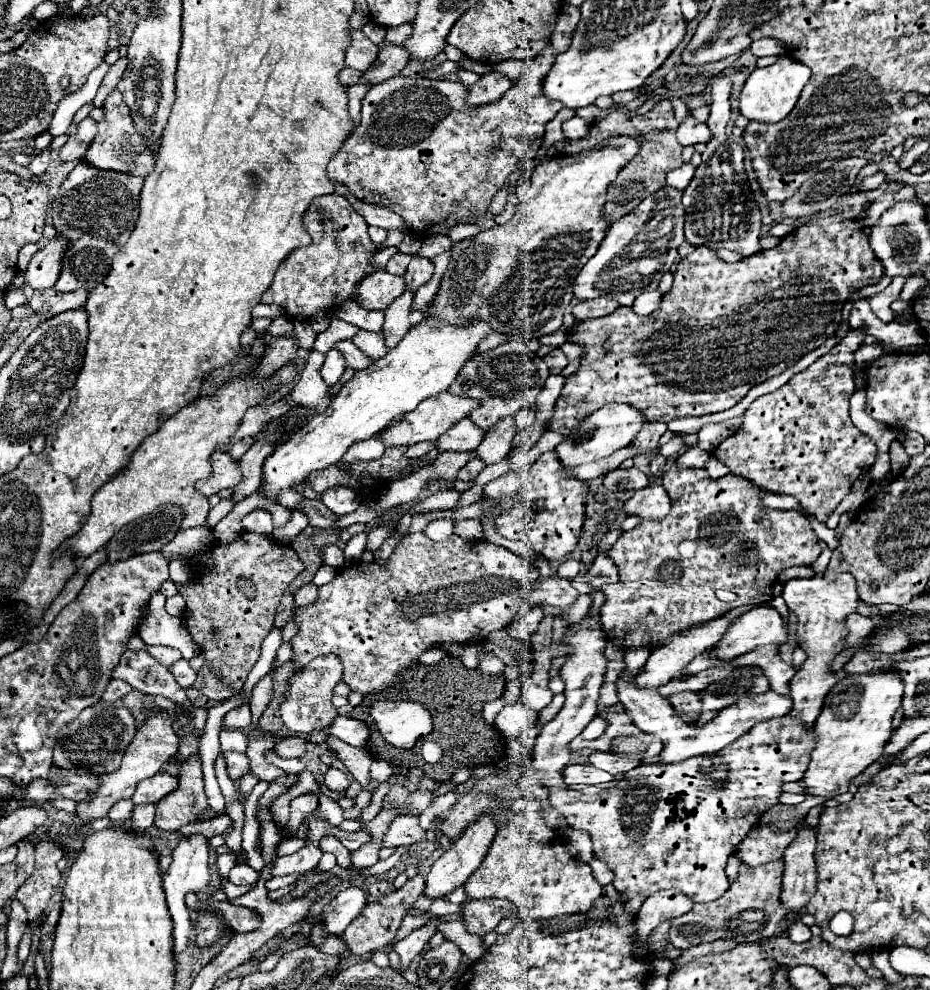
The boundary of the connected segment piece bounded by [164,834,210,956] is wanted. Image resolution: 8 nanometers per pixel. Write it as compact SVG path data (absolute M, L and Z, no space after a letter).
M192 834L188 838L184 838L174 850L172 850L172 864L168 866L166 874L164 874L164 892L166 892L166 902L168 902L168 910L170 916L174 920L174 954L178 956L190 942L190 936L194 932L192 920L190 920L190 912L186 908L184 896L188 892L204 892L206 886L210 882L210 866L208 866L208 844L206 844L206 836L202 834Z

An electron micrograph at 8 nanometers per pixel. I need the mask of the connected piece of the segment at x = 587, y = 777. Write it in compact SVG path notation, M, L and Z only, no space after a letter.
M568 766L562 772L562 780L564 784L584 784L584 786L592 786L592 784L606 784L612 780L612 776L604 770L598 770L594 766Z

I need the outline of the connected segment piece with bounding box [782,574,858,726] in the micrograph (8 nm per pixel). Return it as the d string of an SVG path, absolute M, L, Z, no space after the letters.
M816 574L808 580L788 580L784 584L782 598L786 606L798 616L796 642L808 654L806 662L796 670L794 678L790 680L790 696L794 700L794 708L788 716L802 718L806 726L812 726L822 710L826 694L838 682L836 674L830 670L830 662L836 654L844 650L848 636L848 628L844 622L858 608L856 580L852 578L852 574L840 574L836 582L828 582L822 574Z

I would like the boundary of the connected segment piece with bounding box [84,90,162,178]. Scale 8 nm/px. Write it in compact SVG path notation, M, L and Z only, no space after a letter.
M112 90L110 96L106 98L104 106L104 116L102 120L98 120L98 134L94 136L90 148L84 154L84 160L94 166L94 168L102 168L102 170L116 170L116 172L128 172L134 176L142 176L146 178L152 170L154 170L154 154L160 148L160 136L150 144L148 138L140 136L134 130L134 122L130 116L130 108L126 106L122 94L118 90Z

